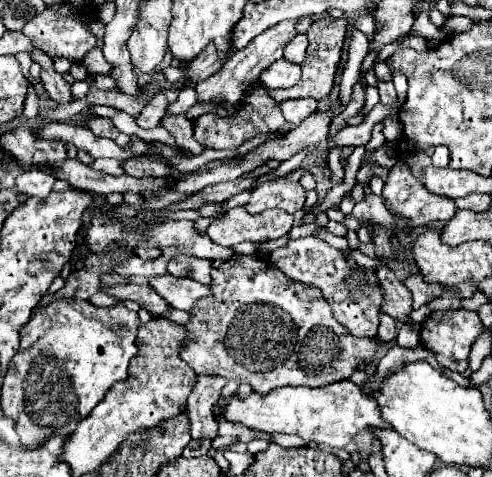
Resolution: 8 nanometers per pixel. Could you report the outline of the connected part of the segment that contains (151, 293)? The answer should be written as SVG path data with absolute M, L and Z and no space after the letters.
M122 284L110 290L112 296L120 298L120 300L136 300L142 308L146 308L150 314L164 314L170 310L170 304L150 286L140 286L140 284Z

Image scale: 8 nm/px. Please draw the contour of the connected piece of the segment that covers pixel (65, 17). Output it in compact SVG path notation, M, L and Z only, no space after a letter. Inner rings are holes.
M56 4L56 6L50 6L48 10L44 10L42 14L34 16L24 28L22 32L32 40L32 44L46 52L50 58L68 58L70 62L80 62L82 56L86 52L92 50L94 46L94 36L88 28L88 24L84 22L84 14L90 14L90 12L78 12L74 16L74 8L64 8L64 4ZM56 12L60 14L60 18L56 20Z

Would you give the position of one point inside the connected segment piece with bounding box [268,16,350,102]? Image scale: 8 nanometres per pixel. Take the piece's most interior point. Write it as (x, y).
(326, 36)

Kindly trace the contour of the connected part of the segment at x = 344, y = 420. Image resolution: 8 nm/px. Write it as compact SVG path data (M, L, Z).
M350 380L342 384L330 384L324 388L276 388L266 396L256 396L252 392L244 402L238 396L226 406L226 420L240 422L248 428L264 430L264 432L282 432L296 434L306 442L318 442L326 446L334 446L346 452L380 452L380 440L374 436L372 428L376 428L376 414L380 414L380 406L376 400L366 394L366 390Z

